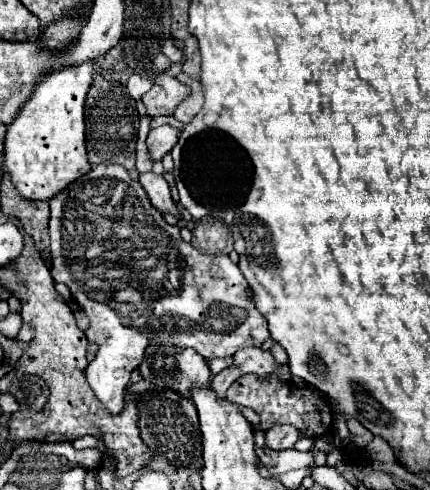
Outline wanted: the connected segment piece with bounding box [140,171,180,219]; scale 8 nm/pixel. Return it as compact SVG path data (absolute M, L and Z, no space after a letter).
M144 173L140 175L140 185L144 187L144 191L148 193L148 199L150 203L160 209L160 213L166 213L166 215L174 215L176 219L180 219L180 213L170 197L170 187L166 183L166 179L162 175L156 175L156 173Z

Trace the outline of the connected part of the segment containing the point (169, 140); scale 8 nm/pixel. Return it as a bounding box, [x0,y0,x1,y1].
[146,127,178,161]

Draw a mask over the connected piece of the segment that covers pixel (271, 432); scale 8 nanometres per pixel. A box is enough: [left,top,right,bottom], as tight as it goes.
[266,425,300,451]

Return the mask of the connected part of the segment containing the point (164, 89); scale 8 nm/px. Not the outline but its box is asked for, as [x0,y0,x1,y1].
[142,75,190,117]

